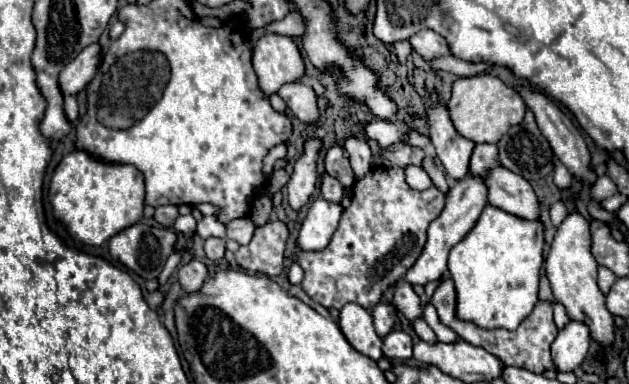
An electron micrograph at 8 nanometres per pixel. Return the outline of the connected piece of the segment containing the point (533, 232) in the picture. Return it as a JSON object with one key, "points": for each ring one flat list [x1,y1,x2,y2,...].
{"points":[[486,206,476,226,450,250,448,270,456,286,456,318,468,320,484,330,516,330,520,322,532,312,538,302,538,278,544,250,544,226,542,222,530,222,516,218,500,208]]}

